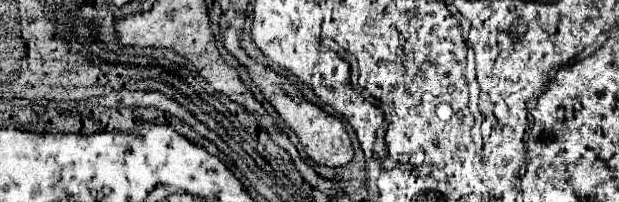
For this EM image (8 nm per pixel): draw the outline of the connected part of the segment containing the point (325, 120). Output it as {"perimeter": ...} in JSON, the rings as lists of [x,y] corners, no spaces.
{"perimeter":[[[234,25],[230,27],[228,35],[226,35],[226,43],[224,47],[238,59],[238,63],[242,67],[248,69],[250,73],[250,79],[254,81],[254,85],[258,87],[258,91],[264,95],[264,99],[276,109],[276,113],[284,119],[284,123],[296,133],[296,137],[300,139],[300,145],[304,147],[306,155],[318,163],[318,165],[324,165],[324,167],[342,167],[346,165],[354,151],[352,151],[352,145],[350,145],[350,139],[348,139],[348,133],[342,125],[342,121],[338,117],[332,117],[328,113],[324,113],[320,107],[308,103],[302,93],[298,91],[296,85],[292,85],[286,77],[274,73],[272,69],[266,69],[264,65],[258,65],[258,63],[250,63],[248,55],[244,53],[244,49],[240,47],[240,33],[242,33],[242,25]]]}

